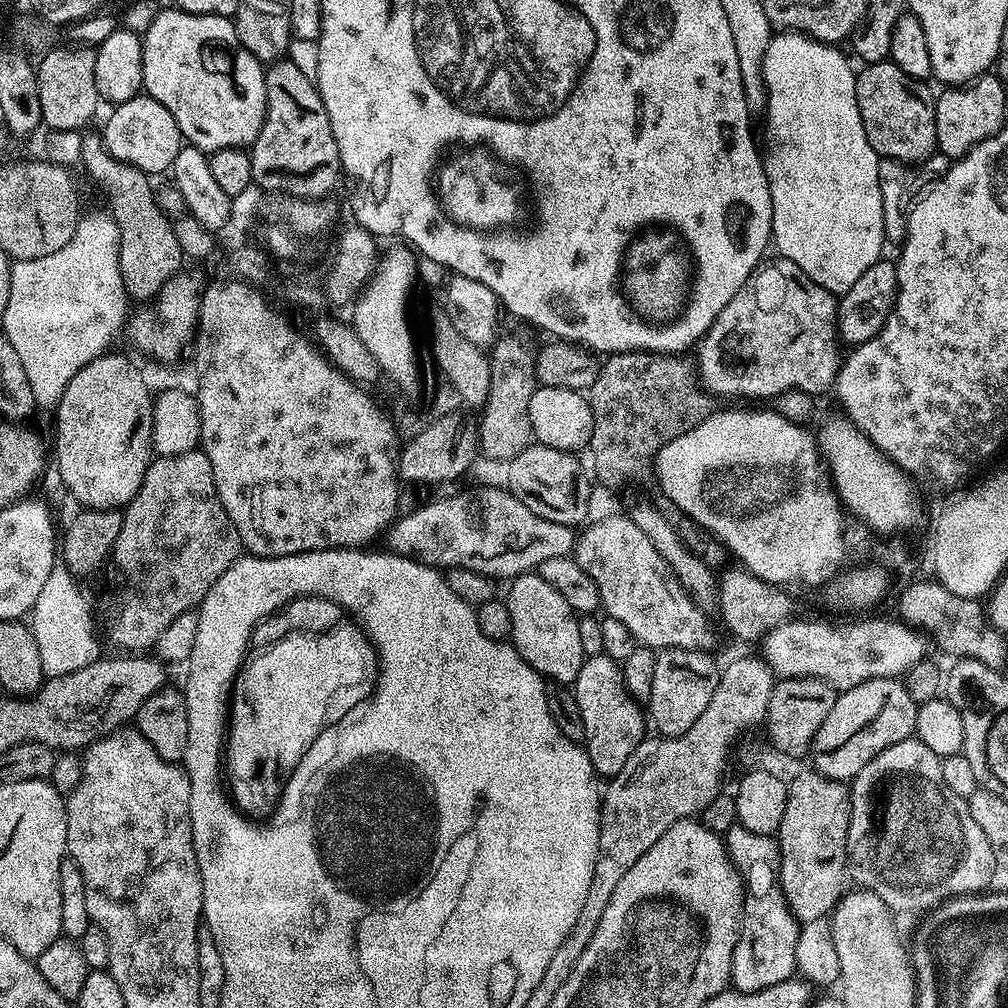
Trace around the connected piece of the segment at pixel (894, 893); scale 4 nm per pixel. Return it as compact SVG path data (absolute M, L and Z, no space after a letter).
M909 738L902 742L894 742L894 746L882 750L882 754L878 754L870 762L866 762L866 766L862 766L860 773L850 782L852 805L850 806L848 861L846 863L850 878L864 881L864 884L867 884L869 888L875 888L883 901L895 905L896 908L922 908L928 912L929 910L939 909L945 901L949 901L953 897L980 894L988 875L995 869L994 854L990 850L990 842L986 842L986 834L982 834L978 822L974 822L974 814L970 814L967 799L954 794L954 790L947 788L946 781L942 779L940 761L941 757L936 756L934 750L929 750L918 739Z

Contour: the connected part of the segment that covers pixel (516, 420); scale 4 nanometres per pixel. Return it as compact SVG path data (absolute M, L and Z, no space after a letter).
M501 335L490 348L490 394L478 419L478 448L492 460L507 462L526 450L534 440L530 426L530 398L536 392L538 348L524 336Z

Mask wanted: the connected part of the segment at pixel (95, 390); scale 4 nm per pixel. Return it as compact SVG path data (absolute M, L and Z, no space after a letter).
M124 356L94 358L66 386L56 412L56 468L68 492L85 509L123 509L138 494L142 478L153 459L152 402L144 376Z

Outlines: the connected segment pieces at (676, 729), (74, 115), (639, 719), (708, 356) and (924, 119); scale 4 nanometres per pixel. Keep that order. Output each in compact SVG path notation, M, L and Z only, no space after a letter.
M666 648L656 657L654 686L646 702L646 712L656 723L661 737L684 736L710 703L715 687L719 684L721 665L708 657L707 651L698 648Z
M68 46L72 48L52 48L40 64L35 65L38 82L38 102L40 119L45 129L57 132L83 129L83 124L96 112L96 104L101 103L98 86L94 82L94 62L96 48L92 46Z
M603 654L585 659L582 670L578 670L574 691L578 698L578 710L582 710L582 726L586 726L583 743L586 745L592 769L600 778L617 776L622 770L622 766L626 766L626 762L630 762L630 754L634 754L634 750L646 738L646 732L644 732L645 709L628 693L623 667Z
M777 255L775 259L765 259L753 270L750 278L746 278L746 282L742 282L738 294L734 294L734 298L730 298L730 302L726 302L726 306L720 311L718 318L708 327L708 333L704 335L703 340L699 341L700 360L698 359L698 378L703 387L708 389L715 397L719 398L719 396L728 395L769 396L769 398L775 398L781 396L784 392L795 390L797 392L806 392L809 396L816 398L819 397L819 392L824 392L827 388L829 391L836 383L836 376L840 372L842 363L842 352L840 356L842 341L838 335L838 327L836 325L837 297L822 286L818 286L818 282L814 282L814 278L802 274L802 270L798 270L798 266L794 266L794 262L790 262L781 255Z
M891 59L861 69L856 72L856 97L870 146L874 146L881 158L888 157L908 166L915 160L927 161L937 151L936 96L927 88L929 85L898 70Z

